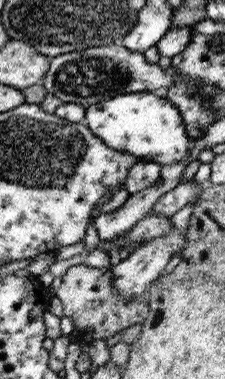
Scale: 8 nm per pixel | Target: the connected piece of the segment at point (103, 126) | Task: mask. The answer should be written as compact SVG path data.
M152 92L127 93L101 103L92 105L85 109L84 123L92 130L96 137L100 137L108 146L116 151L130 153L138 161L156 161L160 165L170 165L170 163L180 163L190 159L190 147L192 137L188 136L188 129L184 126L185 121L181 111L167 98L157 97Z

